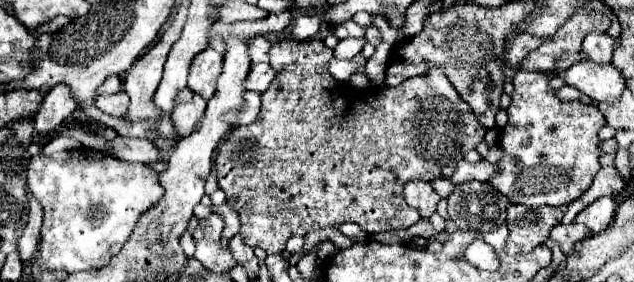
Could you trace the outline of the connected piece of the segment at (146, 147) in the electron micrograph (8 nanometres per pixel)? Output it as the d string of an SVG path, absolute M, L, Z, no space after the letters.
M117 136L115 140L109 142L111 154L119 160L127 162L141 162L141 164L151 164L159 160L159 152L149 140L137 140L137 138L124 138Z

